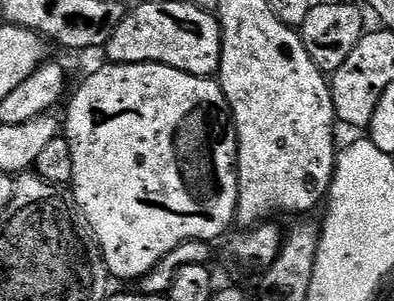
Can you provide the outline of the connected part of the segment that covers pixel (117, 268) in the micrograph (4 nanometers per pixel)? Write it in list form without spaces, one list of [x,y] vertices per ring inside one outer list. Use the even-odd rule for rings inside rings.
[[[137,62],[136,64],[124,64],[123,66],[117,64],[105,65],[106,66],[100,67],[95,74],[88,75],[87,78],[79,84],[78,91],[74,94],[74,99],[72,99],[73,94],[69,99],[69,102],[71,102],[70,107],[66,110],[66,122],[64,118],[64,137],[68,140],[68,144],[72,148],[72,176],[74,177],[72,183],[72,191],[74,190],[74,194],[72,193],[72,198],[76,203],[77,209],[80,211],[84,222],[84,217],[86,217],[86,222],[90,225],[91,232],[94,233],[94,235],[92,235],[93,241],[96,243],[97,249],[102,252],[102,259],[106,262],[107,271],[109,271],[113,277],[115,274],[118,278],[131,278],[131,280],[137,280],[143,278],[143,276],[145,276],[152,268],[156,268],[156,264],[160,260],[164,260],[164,256],[168,256],[168,252],[172,252],[172,248],[176,248],[185,242],[191,242],[192,240],[213,243],[215,241],[214,238],[220,237],[221,234],[229,228],[230,222],[232,226],[238,212],[238,134],[234,130],[234,119],[230,116],[230,105],[228,104],[228,100],[224,96],[221,86],[218,85],[213,77],[197,78],[194,74],[189,74],[188,72],[177,70],[171,66],[165,66],[164,64],[156,64],[155,62]]]

